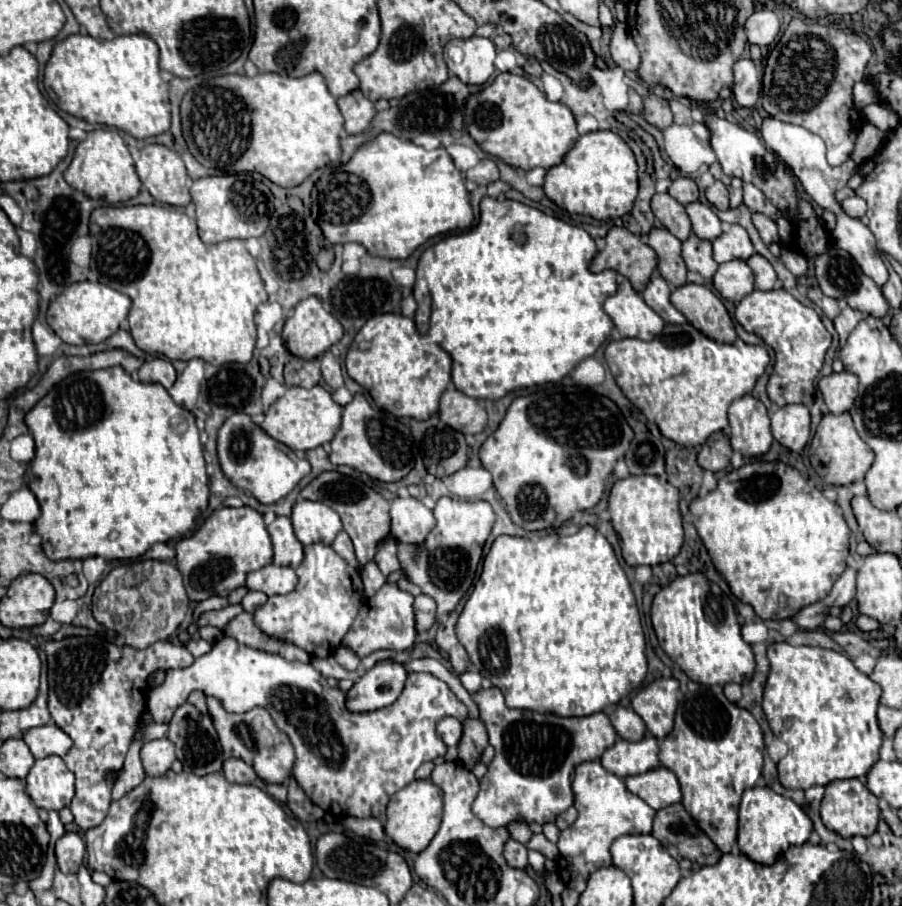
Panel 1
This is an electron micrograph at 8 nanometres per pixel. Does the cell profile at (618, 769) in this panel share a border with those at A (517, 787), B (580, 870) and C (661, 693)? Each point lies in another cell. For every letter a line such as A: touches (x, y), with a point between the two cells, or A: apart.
A: touches (608, 748)
B: touches (608, 770)
C: touches (654, 736)

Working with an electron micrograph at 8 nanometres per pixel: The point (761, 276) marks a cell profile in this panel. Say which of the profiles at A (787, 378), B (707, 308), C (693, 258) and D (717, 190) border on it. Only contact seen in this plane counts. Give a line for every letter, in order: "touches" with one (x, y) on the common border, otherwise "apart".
A: touches (764, 290)
B: apart
C: apart
D: apart

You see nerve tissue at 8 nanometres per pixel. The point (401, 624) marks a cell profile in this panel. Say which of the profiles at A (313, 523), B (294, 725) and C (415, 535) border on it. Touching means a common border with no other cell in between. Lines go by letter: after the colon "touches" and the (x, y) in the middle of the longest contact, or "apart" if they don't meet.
A: apart
B: apart
C: apart

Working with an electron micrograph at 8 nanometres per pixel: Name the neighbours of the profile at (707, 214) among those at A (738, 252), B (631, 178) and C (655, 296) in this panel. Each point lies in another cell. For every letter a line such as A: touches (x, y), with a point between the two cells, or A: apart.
A: touches (719, 235)
B: apart
C: apart

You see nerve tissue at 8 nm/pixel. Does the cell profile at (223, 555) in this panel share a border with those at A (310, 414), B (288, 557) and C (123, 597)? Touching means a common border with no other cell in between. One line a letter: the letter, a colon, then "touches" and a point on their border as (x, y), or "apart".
A: apart
B: touches (271, 543)
C: touches (183, 581)

